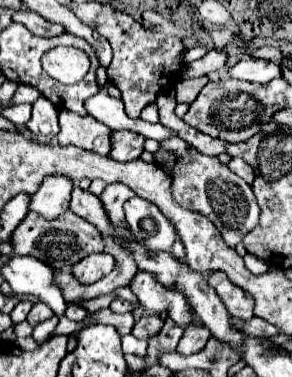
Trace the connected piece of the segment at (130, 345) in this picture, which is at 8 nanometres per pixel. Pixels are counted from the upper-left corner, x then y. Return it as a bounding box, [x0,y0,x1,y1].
[122,335,148,357]

